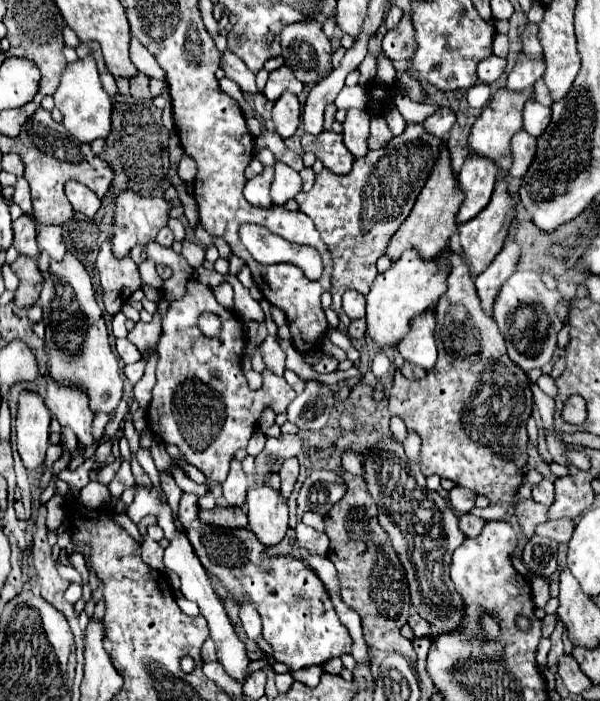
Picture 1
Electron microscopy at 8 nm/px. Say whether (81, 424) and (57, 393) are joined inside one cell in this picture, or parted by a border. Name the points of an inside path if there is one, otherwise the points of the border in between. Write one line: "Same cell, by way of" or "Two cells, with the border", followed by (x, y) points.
Same cell, by way of (65, 410)

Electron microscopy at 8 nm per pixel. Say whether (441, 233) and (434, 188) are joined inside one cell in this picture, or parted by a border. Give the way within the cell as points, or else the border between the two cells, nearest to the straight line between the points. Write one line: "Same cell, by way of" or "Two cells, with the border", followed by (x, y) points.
Same cell, by way of (431, 211)

